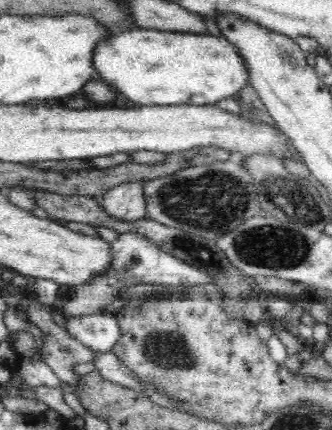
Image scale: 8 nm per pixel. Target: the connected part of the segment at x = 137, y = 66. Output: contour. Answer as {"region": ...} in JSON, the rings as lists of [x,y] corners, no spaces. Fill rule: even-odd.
{"region":[[[135,28],[114,32],[94,47],[96,77],[138,104],[214,105],[249,84],[249,71],[238,49],[210,33]]]}

